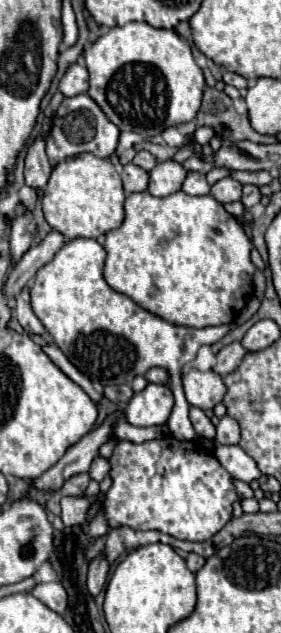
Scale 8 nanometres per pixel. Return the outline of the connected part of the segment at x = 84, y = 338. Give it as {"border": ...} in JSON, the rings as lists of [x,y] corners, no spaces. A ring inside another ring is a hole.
{"border":[[[78,237],[68,241],[34,277],[30,297],[36,317],[42,321],[62,353],[94,383],[98,379],[102,385],[122,385],[130,383],[136,375],[144,375],[152,367],[166,369],[176,397],[168,429],[180,441],[196,441],[198,435],[188,419],[190,405],[182,391],[182,367],[196,357],[202,343],[212,345],[220,341],[234,323],[204,329],[172,325],[142,309],[130,297],[110,289],[102,275],[104,259],[106,251],[96,239]],[[186,333],[192,333],[194,337],[184,341]]]}

